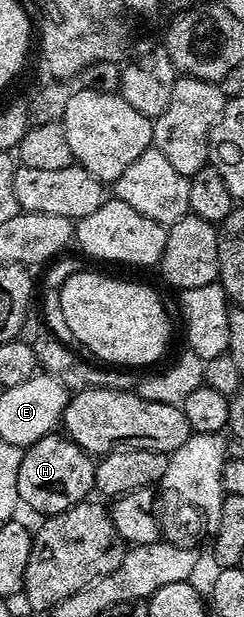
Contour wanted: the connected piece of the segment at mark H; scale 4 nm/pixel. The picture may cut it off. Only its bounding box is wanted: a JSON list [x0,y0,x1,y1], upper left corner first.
[19,432,96,515]

